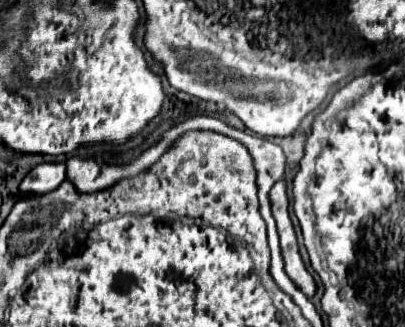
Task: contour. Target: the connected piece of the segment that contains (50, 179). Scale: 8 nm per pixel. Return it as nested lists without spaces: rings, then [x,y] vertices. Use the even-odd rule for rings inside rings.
[[[39,163],[21,181],[21,191],[31,191],[35,195],[49,193],[65,181],[65,163]]]

